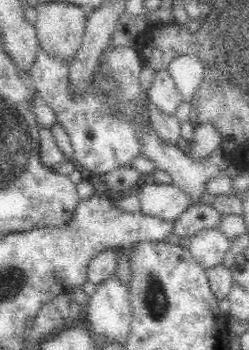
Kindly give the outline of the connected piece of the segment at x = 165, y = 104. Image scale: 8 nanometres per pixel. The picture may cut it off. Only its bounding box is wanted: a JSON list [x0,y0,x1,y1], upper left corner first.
[148,69,183,115]

